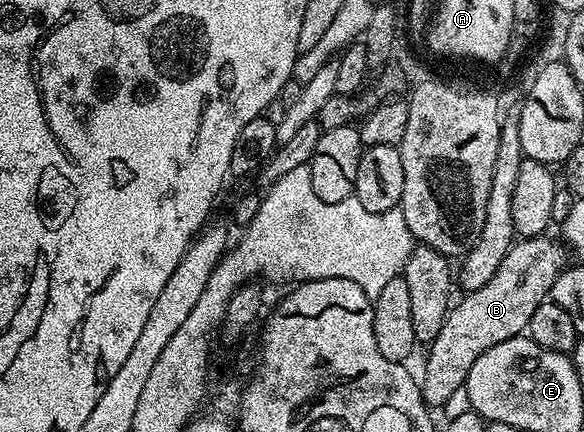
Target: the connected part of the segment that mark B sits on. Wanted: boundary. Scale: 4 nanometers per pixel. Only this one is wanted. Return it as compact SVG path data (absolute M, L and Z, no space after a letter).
M548 234L518 238L507 253L507 257L503 257L503 265L495 269L495 277L491 277L491 281L487 281L483 289L462 294L460 296L462 299L458 298L450 306L449 316L443 321L443 329L439 329L439 337L435 337L435 341L428 344L429 356L425 359L425 376L420 376L419 379L421 395L430 409L444 408L447 397L451 397L455 389L464 387L467 373L471 373L471 365L475 365L475 361L479 361L479 357L487 353L491 345L499 345L499 341L516 339L528 332L535 309L539 309L539 305L549 299L549 290L555 285L555 277L559 277L559 273L567 266L566 244L556 238L555 240L549 238Z

